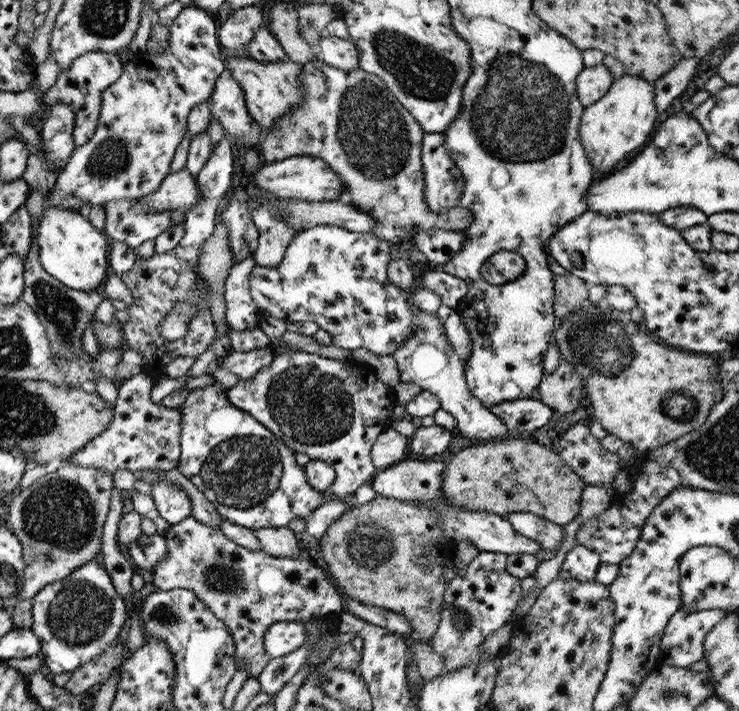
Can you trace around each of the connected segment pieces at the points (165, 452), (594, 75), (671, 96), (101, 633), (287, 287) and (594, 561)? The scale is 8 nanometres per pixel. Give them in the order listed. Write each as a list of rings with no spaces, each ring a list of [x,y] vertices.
[[[140,372],[121,385],[114,406],[114,416],[104,432],[71,456],[68,463],[83,467],[100,467],[114,473],[118,468],[130,471],[176,469],[180,460],[181,414],[179,408],[154,404],[150,397],[153,387],[150,375]]]
[[[603,64],[585,67],[576,79],[576,92],[584,108],[600,100],[614,81],[608,67]]]
[[[683,58],[664,77],[652,82],[659,114],[662,112],[668,113],[668,108],[674,102],[674,99],[686,90],[688,82],[692,81],[698,71],[698,61],[704,59],[706,58]]]
[[[92,559],[68,576],[47,584],[33,596],[31,631],[40,639],[44,670],[51,675],[71,674],[112,646],[128,618],[126,602],[116,592],[100,559]]]
[[[318,225],[298,232],[288,244],[283,261],[272,269],[256,265],[250,274],[250,296],[256,302],[258,316],[274,316],[274,319],[293,326],[296,322],[314,322],[330,334],[338,348],[350,352],[366,348],[374,356],[394,355],[396,349],[408,339],[408,334],[417,327],[412,310],[406,302],[402,289],[388,278],[388,263],[391,259],[388,241],[380,240],[369,232],[354,232],[340,225]]]
[[[579,544],[566,554],[566,558],[564,558],[560,567],[559,577],[579,581],[595,579],[600,563],[600,557],[596,552],[592,552],[590,548]]]

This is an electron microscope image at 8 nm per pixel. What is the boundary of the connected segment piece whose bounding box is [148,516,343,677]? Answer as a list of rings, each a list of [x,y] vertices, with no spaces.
[[[193,516],[172,524],[165,534],[168,552],[150,571],[149,579],[158,591],[183,588],[195,592],[216,618],[230,629],[235,642],[235,658],[238,664],[245,664],[249,676],[259,676],[270,662],[263,640],[264,633],[271,624],[278,621],[306,622],[309,618],[331,614],[336,616],[343,611],[341,595],[328,572],[318,567],[306,554],[300,558],[274,557],[264,551],[250,551],[232,539],[219,528],[202,524]]]

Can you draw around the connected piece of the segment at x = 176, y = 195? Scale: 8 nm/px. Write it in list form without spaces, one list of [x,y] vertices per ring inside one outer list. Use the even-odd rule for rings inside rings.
[[[186,167],[169,173],[156,192],[142,196],[143,201],[149,202],[149,213],[166,210],[186,212],[198,204],[200,197],[198,183]]]

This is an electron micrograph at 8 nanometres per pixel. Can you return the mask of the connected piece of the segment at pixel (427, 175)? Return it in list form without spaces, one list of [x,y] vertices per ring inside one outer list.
[[[425,133],[421,161],[428,208],[443,212],[459,207],[465,187],[464,177],[447,152],[441,133]]]

